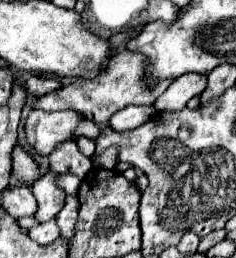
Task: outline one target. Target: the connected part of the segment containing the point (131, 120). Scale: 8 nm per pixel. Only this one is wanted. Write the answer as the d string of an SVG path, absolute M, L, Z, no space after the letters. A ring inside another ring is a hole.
M128 106L118 110L112 118L110 118L110 128L124 132L124 130L134 130L138 126L142 126L146 120L150 120L150 116L154 116L154 106Z

